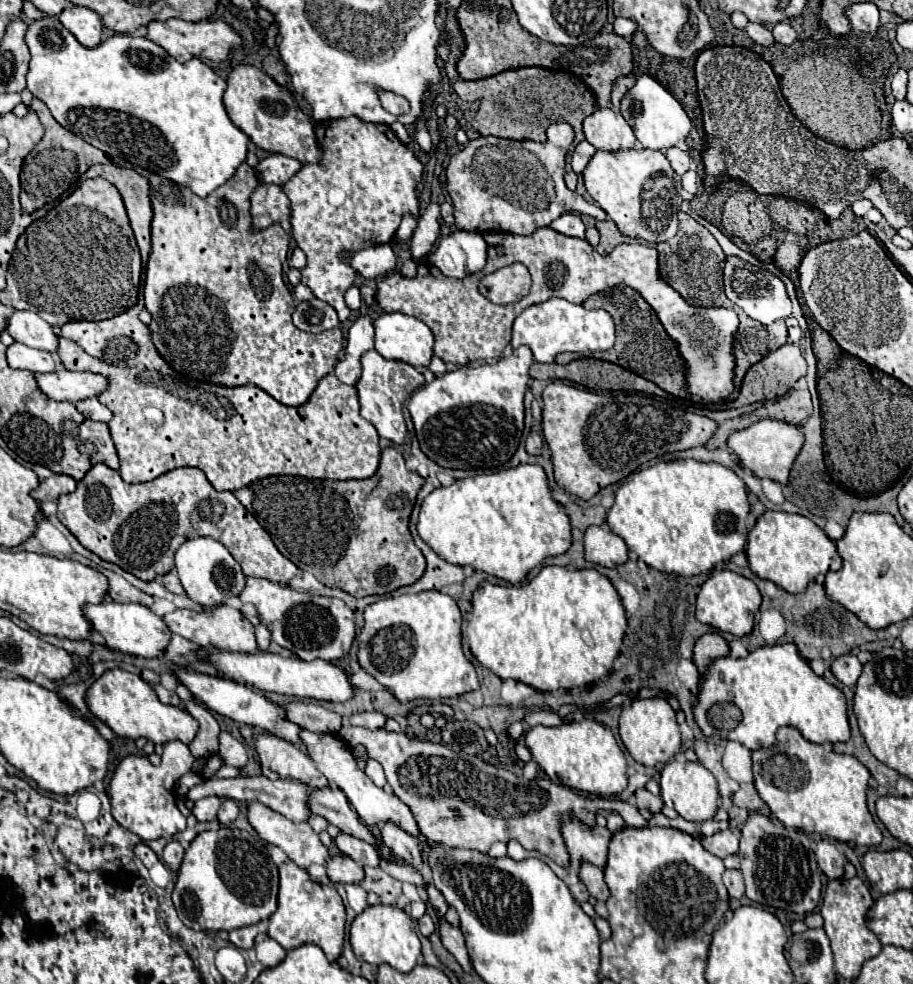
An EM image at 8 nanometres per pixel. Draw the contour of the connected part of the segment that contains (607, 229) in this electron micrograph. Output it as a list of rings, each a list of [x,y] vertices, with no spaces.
[[[599,221],[597,229],[601,231],[601,241],[595,247],[599,253],[609,253],[615,245],[619,245],[621,241],[627,241],[627,237],[617,229],[617,225],[613,225],[613,221]]]

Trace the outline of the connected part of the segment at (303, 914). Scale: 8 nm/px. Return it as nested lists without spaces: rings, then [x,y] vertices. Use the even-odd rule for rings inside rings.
[[[287,861],[279,867],[279,903],[277,911],[269,917],[267,935],[275,939],[285,951],[295,949],[303,943],[313,943],[323,949],[325,957],[335,963],[343,949],[345,939],[345,905],[335,887],[321,885],[309,877],[309,873]]]

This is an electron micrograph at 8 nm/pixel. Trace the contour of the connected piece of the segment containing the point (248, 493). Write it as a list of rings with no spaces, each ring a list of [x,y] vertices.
[[[253,483],[247,485],[245,489],[235,489],[233,495],[241,501],[241,505],[253,515],[253,493],[257,493],[257,489],[253,489]]]

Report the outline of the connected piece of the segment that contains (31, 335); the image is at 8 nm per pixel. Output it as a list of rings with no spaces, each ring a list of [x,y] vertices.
[[[33,311],[13,313],[9,319],[9,325],[7,325],[7,331],[15,341],[19,341],[27,347],[57,353],[57,335],[55,335],[53,327]]]

